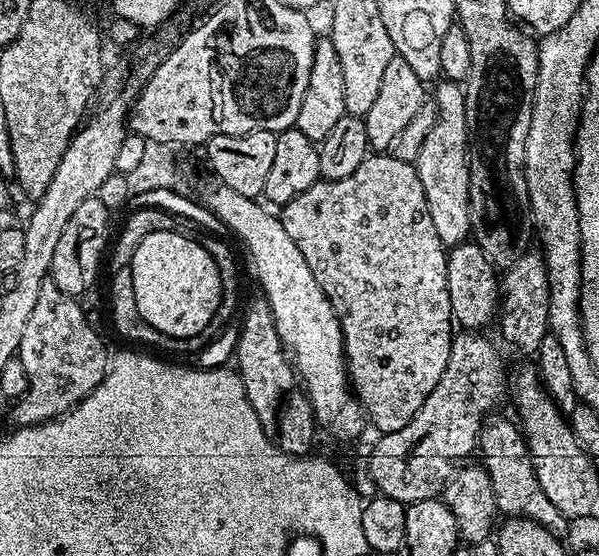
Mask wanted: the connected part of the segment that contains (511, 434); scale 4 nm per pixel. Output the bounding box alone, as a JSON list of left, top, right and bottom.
[477,418,568,534]

